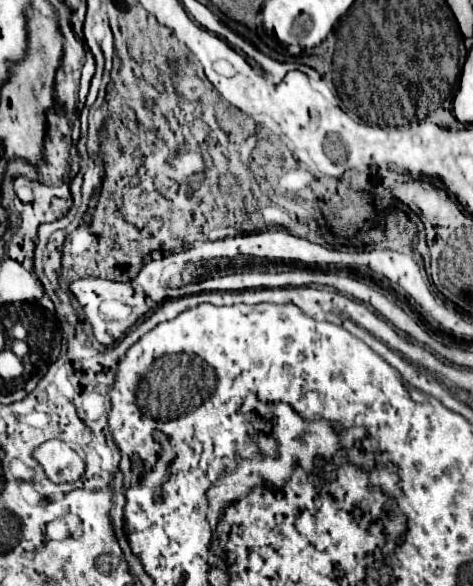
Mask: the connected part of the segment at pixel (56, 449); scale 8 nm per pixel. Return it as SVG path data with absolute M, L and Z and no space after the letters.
M48 440L34 450L34 458L50 482L72 482L84 472L84 460L62 440Z

